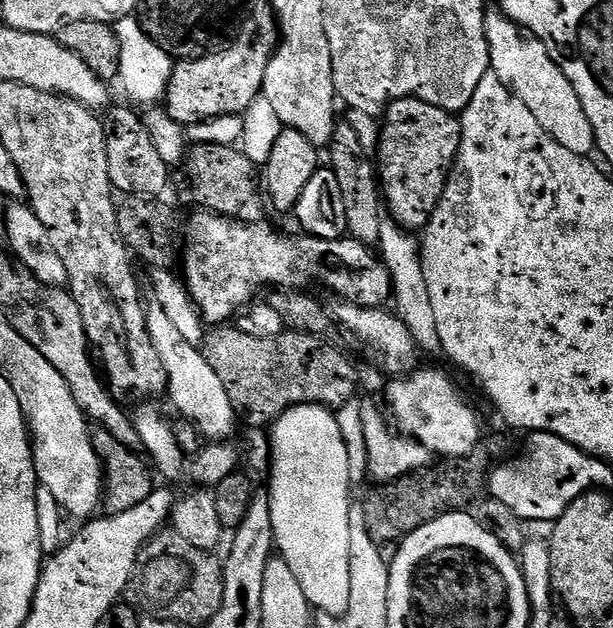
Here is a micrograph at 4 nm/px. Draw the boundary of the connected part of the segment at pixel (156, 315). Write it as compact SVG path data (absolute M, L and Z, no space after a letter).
M151 301L146 308L145 316L147 318L147 332L150 334L154 348L159 354L159 358L162 360L163 368L167 372L168 378L168 390L166 393L167 399L172 399L172 404L193 424L195 431L199 433L201 437L207 438L209 441L227 441L231 432L238 427L238 419L236 417L236 411L234 406L230 404L229 395L226 394L226 389L218 379L215 371L208 364L203 351L195 344L187 341L179 329L175 328L174 322L170 321L162 306L158 306L155 301Z

